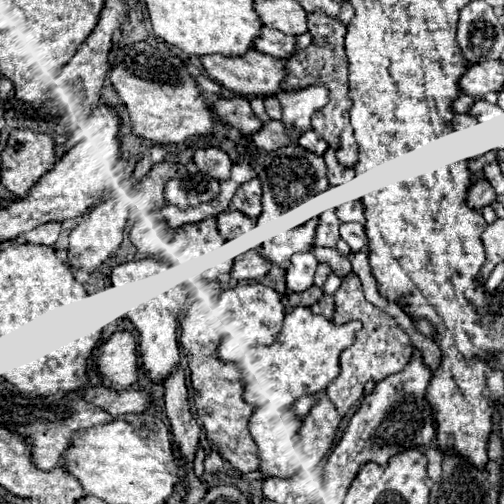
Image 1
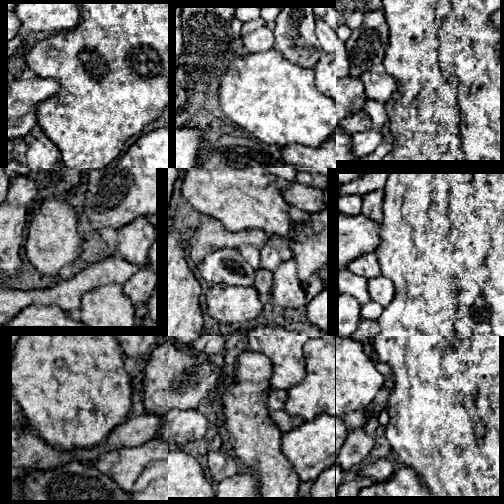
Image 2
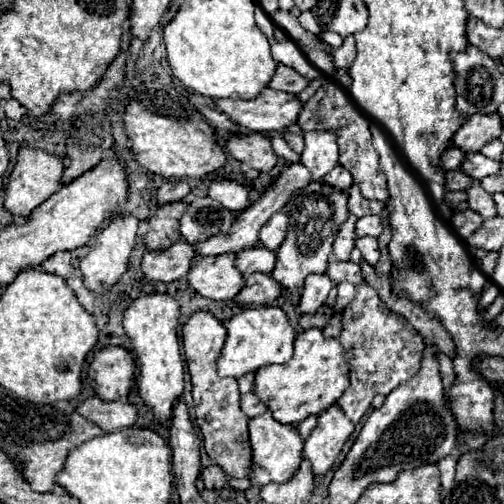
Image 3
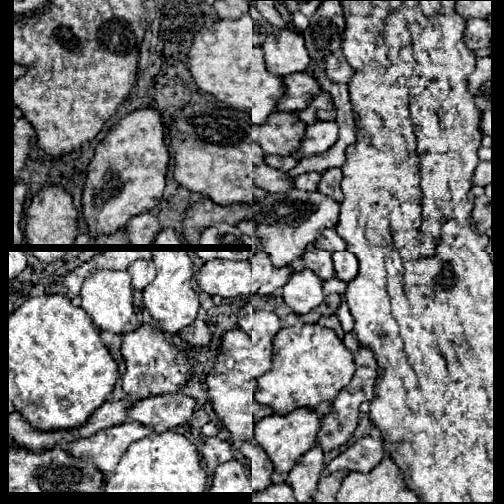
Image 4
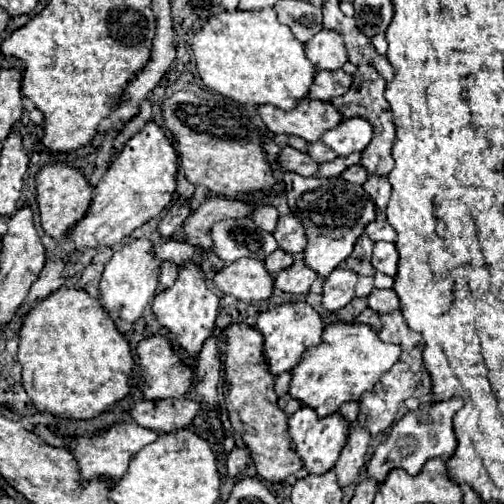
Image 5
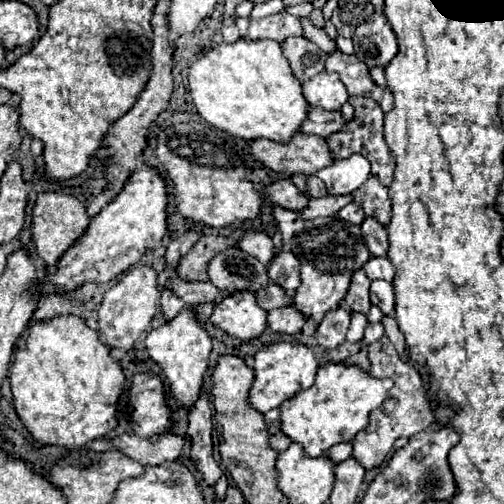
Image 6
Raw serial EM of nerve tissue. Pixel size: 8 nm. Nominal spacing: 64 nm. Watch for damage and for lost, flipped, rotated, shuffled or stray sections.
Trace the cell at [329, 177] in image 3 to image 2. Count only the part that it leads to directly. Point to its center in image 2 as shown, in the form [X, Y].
[347, 204]

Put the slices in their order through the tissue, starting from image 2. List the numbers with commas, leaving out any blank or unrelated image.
2, 4, 5, 6, 1, 3

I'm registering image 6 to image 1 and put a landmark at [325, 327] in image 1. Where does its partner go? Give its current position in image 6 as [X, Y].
[353, 384]

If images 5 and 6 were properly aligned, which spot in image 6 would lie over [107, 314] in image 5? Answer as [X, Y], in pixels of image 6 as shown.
[104, 347]

